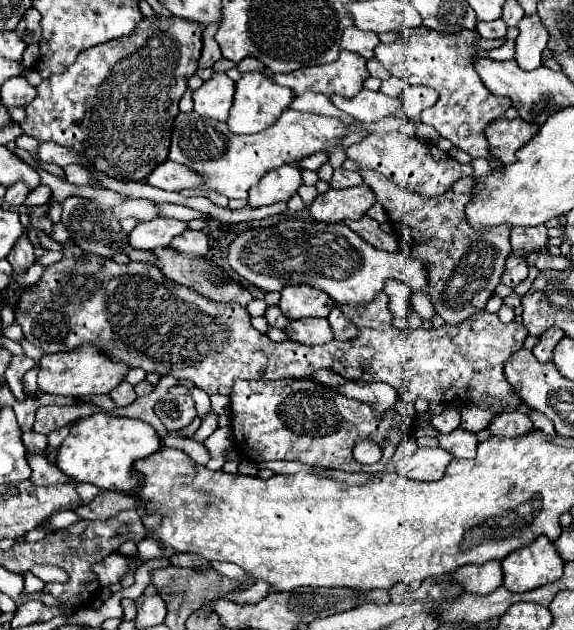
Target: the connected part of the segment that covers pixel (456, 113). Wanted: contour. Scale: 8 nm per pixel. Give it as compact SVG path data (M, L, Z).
M468 28L452 34L428 30L426 34L412 34L392 44L378 44L376 58L386 70L390 70L392 76L402 78L408 84L422 84L434 88L438 92L438 100L434 106L422 110L420 120L434 126L442 138L448 138L456 148L462 148L472 158L486 158L492 170L496 170L500 162L488 158L484 126L496 118L502 118L504 112L512 106L512 100L494 96L480 80L474 68L474 58L478 58L482 50L476 48L476 40L480 40L480 34Z

